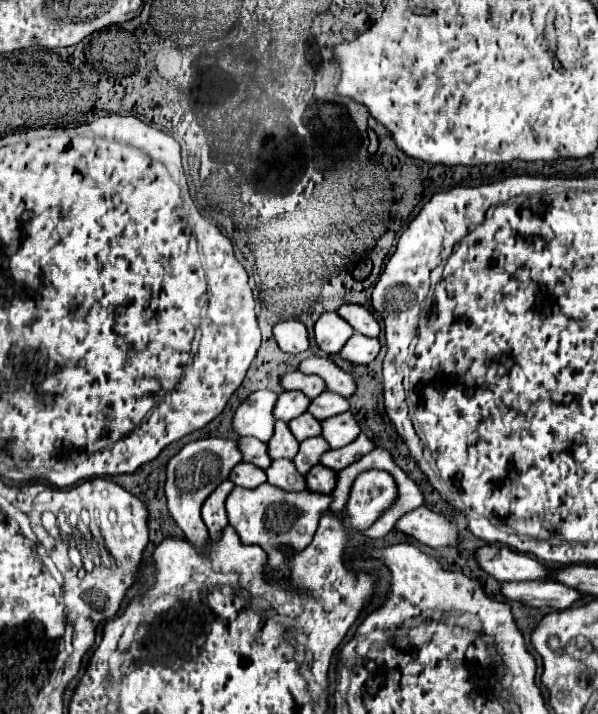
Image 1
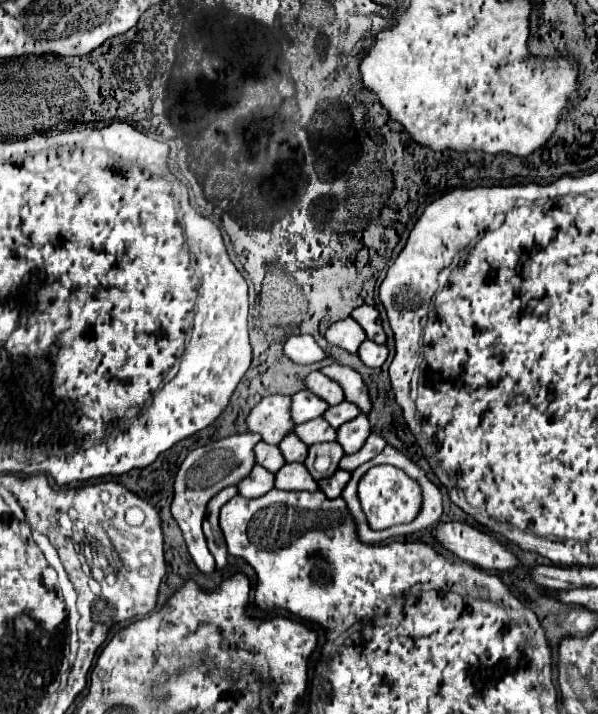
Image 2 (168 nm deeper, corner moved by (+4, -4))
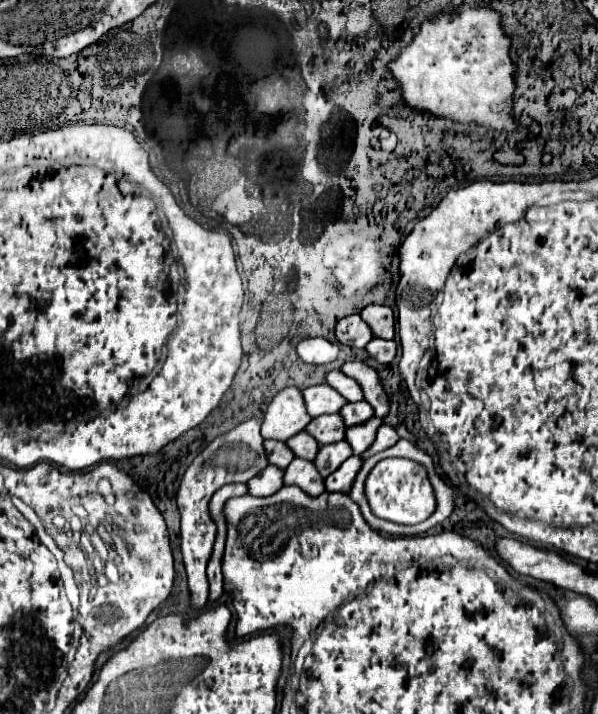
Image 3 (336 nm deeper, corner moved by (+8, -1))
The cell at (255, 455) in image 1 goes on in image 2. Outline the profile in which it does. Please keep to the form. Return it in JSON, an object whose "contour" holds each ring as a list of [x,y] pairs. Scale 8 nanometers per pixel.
{"contour":[[[258,442],[256,448],[254,448],[254,452],[256,452],[256,462],[260,466],[264,466],[266,470],[274,472],[274,474],[286,464],[286,460],[284,460],[284,456],[282,456],[282,452],[280,452],[278,446],[270,446],[266,442]]]}

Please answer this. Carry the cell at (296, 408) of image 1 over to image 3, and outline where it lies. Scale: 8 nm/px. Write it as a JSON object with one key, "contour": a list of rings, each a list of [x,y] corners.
{"contour":[[[316,385],[302,389],[306,413],[310,417],[320,417],[324,413],[338,413],[340,405],[344,405],[344,397],[340,397],[332,387],[328,385]]]}

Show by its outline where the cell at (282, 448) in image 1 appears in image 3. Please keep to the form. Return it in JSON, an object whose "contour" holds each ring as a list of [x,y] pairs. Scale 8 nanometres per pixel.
{"contour":[[[298,433],[294,437],[290,437],[286,441],[286,445],[292,449],[292,453],[296,457],[302,457],[302,459],[308,459],[312,461],[312,457],[316,457],[316,449],[318,449],[318,441],[314,437],[310,437],[308,433]]]}

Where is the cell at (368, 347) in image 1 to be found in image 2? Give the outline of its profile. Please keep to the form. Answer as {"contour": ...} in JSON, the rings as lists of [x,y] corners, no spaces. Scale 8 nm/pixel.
{"contour":[[[366,340],[360,350],[358,350],[358,356],[362,358],[364,364],[368,364],[370,368],[378,368],[386,362],[388,358],[388,348],[384,344],[376,344],[372,340]]]}

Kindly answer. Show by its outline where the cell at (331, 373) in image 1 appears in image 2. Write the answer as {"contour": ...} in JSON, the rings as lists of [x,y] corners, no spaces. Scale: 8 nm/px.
{"contour":[[[330,364],[322,368],[322,372],[344,388],[344,396],[348,402],[358,404],[358,408],[368,414],[368,408],[372,408],[372,400],[368,400],[368,386],[354,368],[348,368],[344,364]]]}

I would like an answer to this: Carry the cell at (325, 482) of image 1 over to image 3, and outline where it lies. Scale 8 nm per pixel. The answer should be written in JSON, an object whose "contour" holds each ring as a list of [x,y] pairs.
{"contour":[[[352,455],[348,461],[344,461],[344,465],[340,465],[340,469],[336,469],[330,477],[324,479],[326,491],[328,493],[348,493],[348,489],[352,487],[352,477],[356,477],[358,469],[362,465],[362,459]]]}

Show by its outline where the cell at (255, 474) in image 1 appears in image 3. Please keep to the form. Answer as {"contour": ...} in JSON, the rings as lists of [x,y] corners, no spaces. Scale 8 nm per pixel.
{"contour":[[[268,465],[256,477],[252,477],[246,485],[248,485],[248,495],[252,497],[274,495],[282,487],[282,471],[276,465]]]}

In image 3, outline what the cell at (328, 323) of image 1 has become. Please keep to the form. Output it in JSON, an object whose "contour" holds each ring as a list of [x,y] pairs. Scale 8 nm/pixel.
{"contour":[[[350,315],[338,321],[336,325],[336,337],[342,345],[348,347],[356,347],[356,349],[364,349],[366,343],[374,337],[370,327],[358,317],[358,315]]]}

